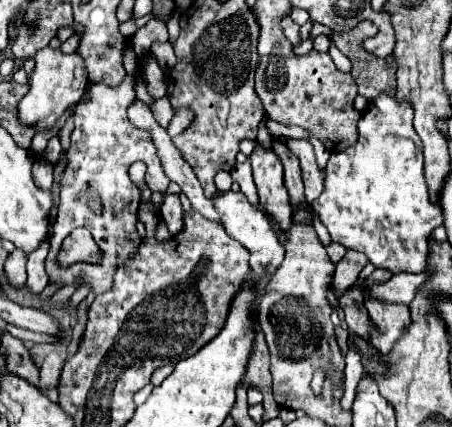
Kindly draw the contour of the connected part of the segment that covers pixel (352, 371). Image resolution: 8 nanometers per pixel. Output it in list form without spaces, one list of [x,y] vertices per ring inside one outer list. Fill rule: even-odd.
[[[348,350],[348,354],[346,354],[346,368],[344,368],[346,384],[344,384],[344,396],[340,398],[342,410],[350,410],[352,400],[354,400],[356,382],[360,380],[360,374],[364,374],[364,366],[360,362],[360,354],[354,352],[354,350]]]

